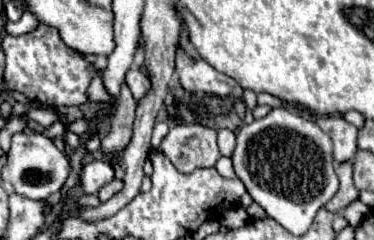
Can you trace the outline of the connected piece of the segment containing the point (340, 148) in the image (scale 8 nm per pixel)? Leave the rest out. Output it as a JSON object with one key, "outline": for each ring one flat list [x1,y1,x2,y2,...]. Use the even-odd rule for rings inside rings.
{"outline":[[319,116,315,120,333,140,333,158,337,164,353,160,357,152,357,128,343,116]]}

